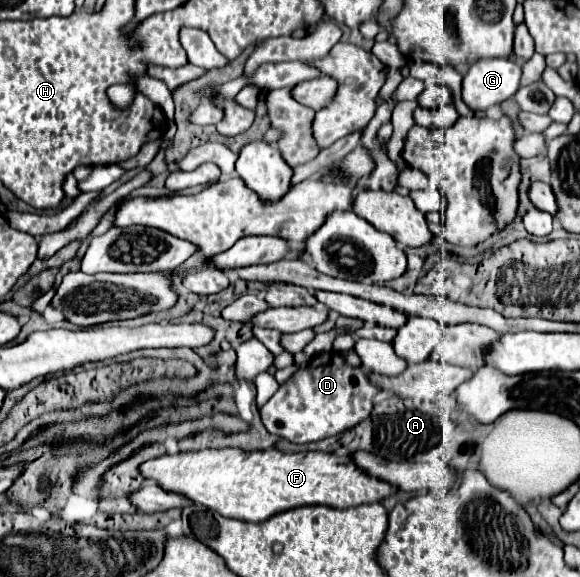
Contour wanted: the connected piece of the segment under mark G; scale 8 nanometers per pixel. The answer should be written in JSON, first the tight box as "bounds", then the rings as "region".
{"bounds":[462,58,522,112],"region":[[[482,58],[470,64],[462,82],[462,98],[476,112],[500,104],[520,88],[522,68],[508,58]]]}

